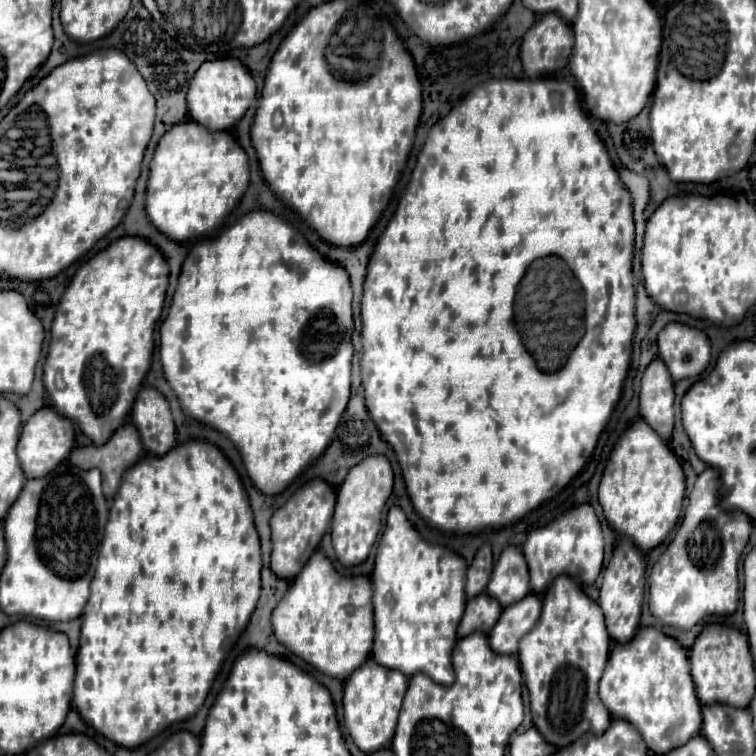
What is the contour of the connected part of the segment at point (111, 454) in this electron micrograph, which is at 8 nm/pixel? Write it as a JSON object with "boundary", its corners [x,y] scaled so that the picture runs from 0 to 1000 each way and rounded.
{"boundary":[[[176,560],[157,565],[149,578],[134,589],[118,591],[99,591],[91,602],[91,610],[102,618],[120,620],[128,618],[136,631],[136,655],[147,660],[157,644],[157,634],[168,618],[179,615],[187,602],[187,581]]]}

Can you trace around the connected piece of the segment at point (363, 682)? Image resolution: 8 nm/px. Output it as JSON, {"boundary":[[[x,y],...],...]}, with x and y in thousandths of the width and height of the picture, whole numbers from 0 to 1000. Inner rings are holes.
{"boundary":[[[485,872],[472,888],[464,890],[464,896],[456,901],[454,911],[454,951],[462,972],[467,975],[470,985],[483,993],[499,993],[501,988],[515,988],[520,970],[522,970],[522,956],[525,946],[530,938],[530,927],[538,911],[538,896],[530,888],[517,888],[493,872]]]}

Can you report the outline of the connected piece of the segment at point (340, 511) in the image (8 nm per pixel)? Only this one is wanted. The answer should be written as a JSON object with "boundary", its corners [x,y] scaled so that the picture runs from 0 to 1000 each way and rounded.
{"boundary":[[[488,602],[459,626],[446,649],[446,671],[438,689],[443,731],[454,747],[470,747],[485,739],[501,702],[509,663],[520,649],[520,620],[509,602]]]}

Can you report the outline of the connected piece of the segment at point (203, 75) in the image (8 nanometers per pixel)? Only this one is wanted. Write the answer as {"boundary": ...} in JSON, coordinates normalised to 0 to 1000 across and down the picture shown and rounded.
{"boundary":[[[311,75],[298,78],[282,78],[271,81],[269,89],[255,99],[250,120],[247,120],[247,136],[250,136],[250,152],[255,160],[266,163],[269,168],[287,173],[287,171],[306,171],[321,149],[329,144],[329,139],[337,131],[337,107],[329,97],[329,91]]]}

